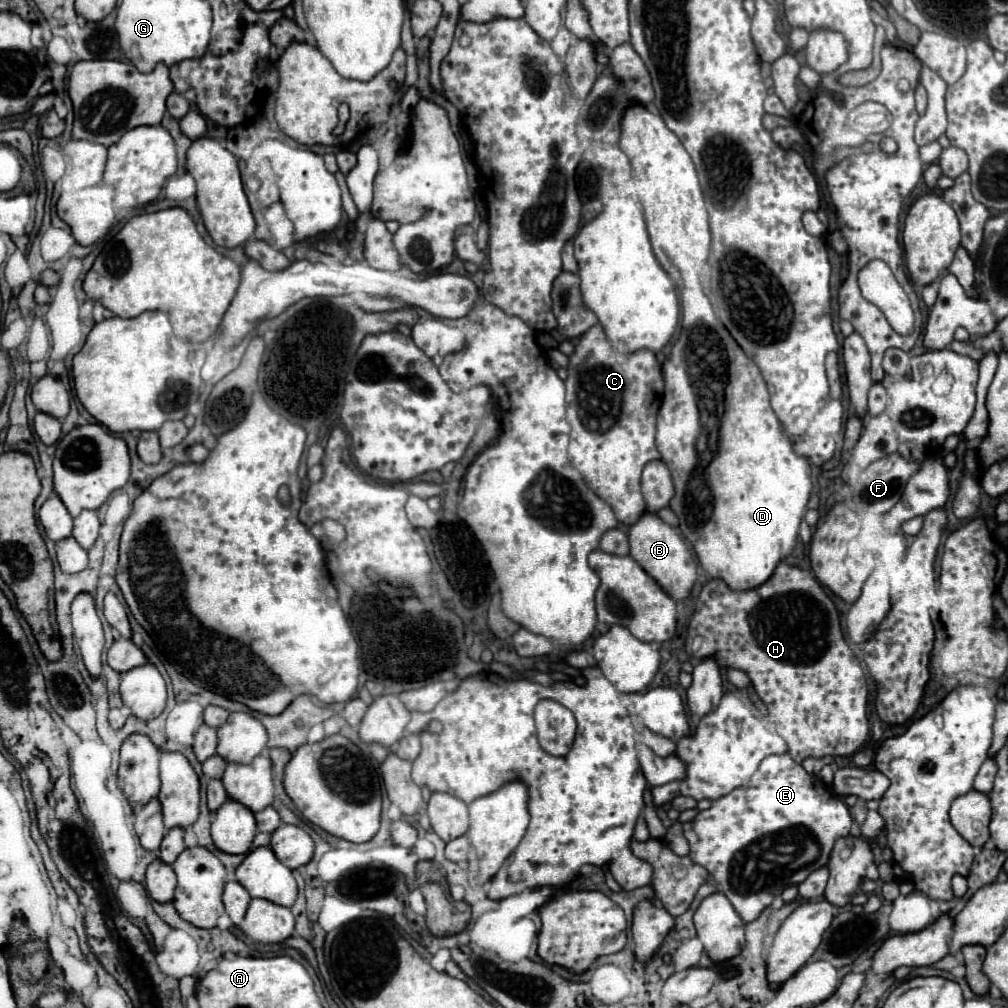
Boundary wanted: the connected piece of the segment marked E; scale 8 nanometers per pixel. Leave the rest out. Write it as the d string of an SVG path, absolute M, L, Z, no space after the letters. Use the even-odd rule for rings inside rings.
M788 753L768 755L760 769L726 797L720 797L712 803L710 809L700 811L694 821L684 823L684 835L690 843L690 859L716 879L720 893L728 897L736 913L748 923L754 921L776 895L786 887L802 883L812 871L826 867L830 859L830 849L838 837L848 837L852 827L852 817L846 803L836 797L824 781L804 771Z

